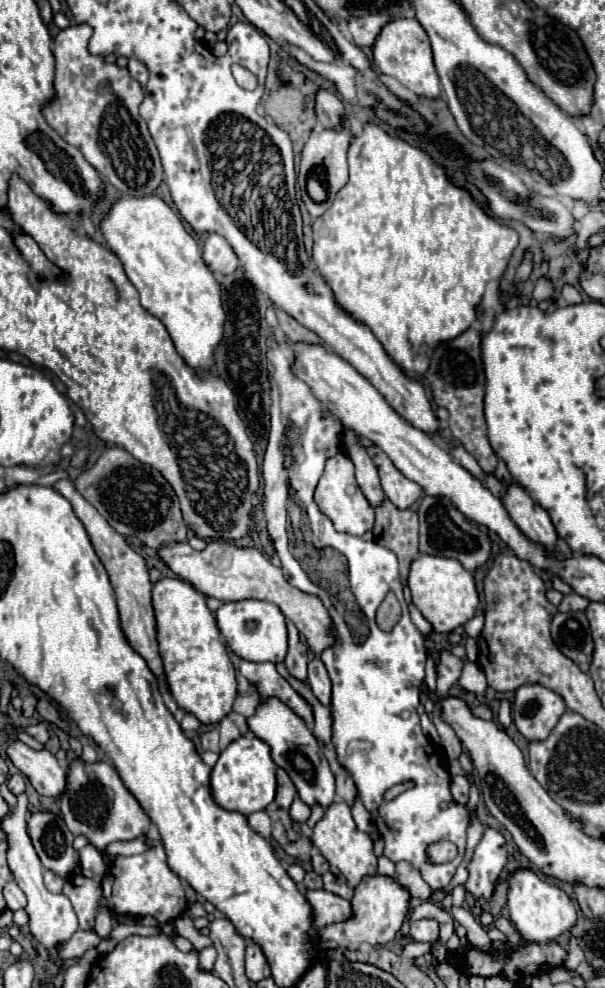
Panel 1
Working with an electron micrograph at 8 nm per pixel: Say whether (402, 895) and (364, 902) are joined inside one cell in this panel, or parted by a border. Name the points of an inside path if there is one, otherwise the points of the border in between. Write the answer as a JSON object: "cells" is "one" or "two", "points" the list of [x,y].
{"cells":"one","points":[[383,897]]}

